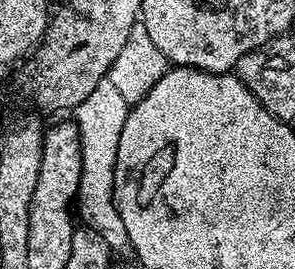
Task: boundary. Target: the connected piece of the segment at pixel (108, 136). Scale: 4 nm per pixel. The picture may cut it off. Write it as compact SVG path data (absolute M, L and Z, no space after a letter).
M105 77L73 111L73 121L81 140L81 184L77 214L81 222L83 217L82 225L101 235L113 252L119 252L119 249L127 246L125 224L121 221L121 212L117 212L113 196L113 180L117 164L117 144L121 144L121 128L125 128L128 109L129 105L116 85Z

